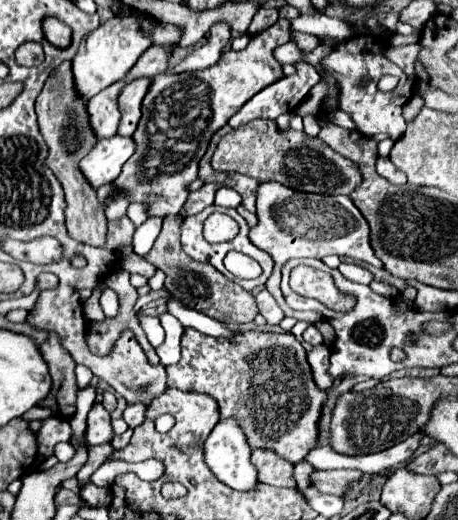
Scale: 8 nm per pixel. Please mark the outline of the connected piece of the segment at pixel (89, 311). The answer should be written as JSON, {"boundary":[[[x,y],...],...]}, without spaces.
{"boundary":[[[98,282],[96,287],[94,288],[92,295],[84,302],[83,304],[83,312],[84,315],[90,320],[96,320],[98,322],[102,322],[105,320],[105,315],[102,311],[102,308],[99,304],[99,298],[101,296],[101,292],[99,289],[101,282]]]}

